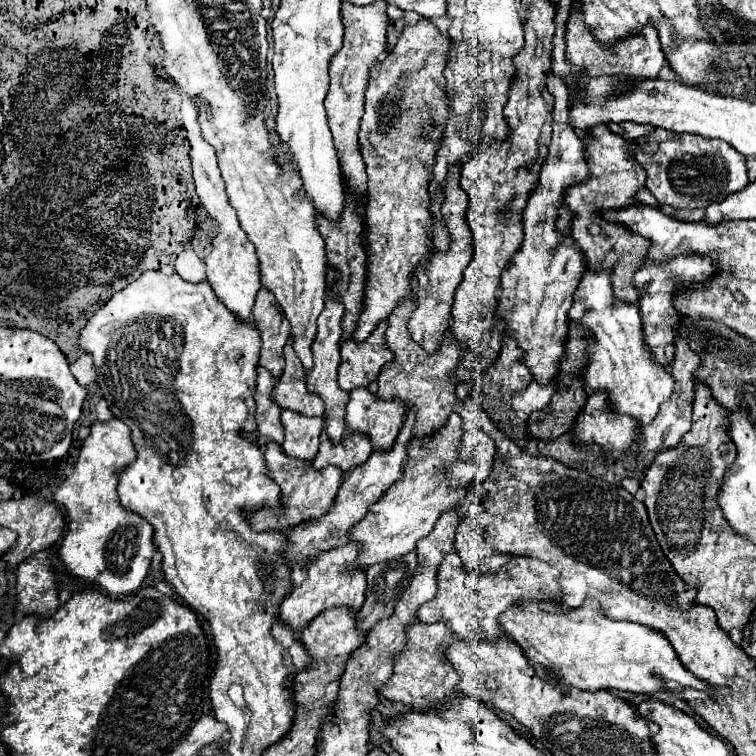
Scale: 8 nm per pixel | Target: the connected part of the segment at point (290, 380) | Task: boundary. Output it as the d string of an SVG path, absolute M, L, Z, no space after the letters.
M293 340L285 344L285 368L283 376L279 376L277 386L273 390L273 400L281 408L291 408L305 416L323 416L323 400L319 396L311 396L307 392L305 372L299 356L295 356Z

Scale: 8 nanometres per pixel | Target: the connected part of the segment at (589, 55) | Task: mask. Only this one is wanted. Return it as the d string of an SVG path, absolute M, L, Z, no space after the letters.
M573 6L571 10L571 18L567 24L567 36L565 36L565 52L567 52L567 62L575 64L581 72L587 72L587 76L625 76L625 78L655 78L657 72L661 70L665 56L661 52L661 44L657 38L655 28L643 28L643 32L635 38L625 38L623 42L615 44L615 48L603 48L603 44L599 44L589 28L583 24L581 12L577 6Z

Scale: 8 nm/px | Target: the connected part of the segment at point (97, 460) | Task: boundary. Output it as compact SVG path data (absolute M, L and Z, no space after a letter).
M115 418L109 422L93 422L91 434L81 442L75 472L55 492L55 502L65 508L69 518L67 534L59 548L65 570L97 584L109 596L133 594L139 590L157 550L151 542L155 532L151 524L147 524L143 516L127 512L127 508L119 504L119 494L115 492L119 472L127 464L133 464L133 460L135 446L131 444L131 430L127 424Z

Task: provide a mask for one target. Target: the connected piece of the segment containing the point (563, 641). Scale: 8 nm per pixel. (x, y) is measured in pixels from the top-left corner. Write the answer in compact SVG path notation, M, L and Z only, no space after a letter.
M527 600L503 612L499 616L499 622L505 626L505 632L523 648L539 676L553 674L557 678L563 678L563 682L569 686L583 690L613 688L653 698L659 692L669 692L667 684L673 680L683 688L709 692L713 698L727 696L727 686L711 688L711 684L687 672L687 668L683 668L675 650L671 648L671 642L661 632L635 622L607 620L595 608L595 600L585 600L581 608L561 614L553 604Z

